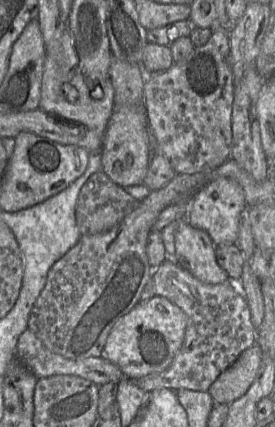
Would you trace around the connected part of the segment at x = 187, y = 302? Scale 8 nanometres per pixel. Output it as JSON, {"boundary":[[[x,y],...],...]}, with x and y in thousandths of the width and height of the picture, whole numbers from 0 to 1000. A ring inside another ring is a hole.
{"boundary":[[[600,609],[556,630],[549,660],[564,691],[600,696],[669,731],[673,785],[662,810],[600,867],[495,888],[491,899],[531,920],[578,909],[753,916],[887,820],[931,806],[935,773],[916,759],[909,726],[865,660],[742,663],[636,609]]]}

